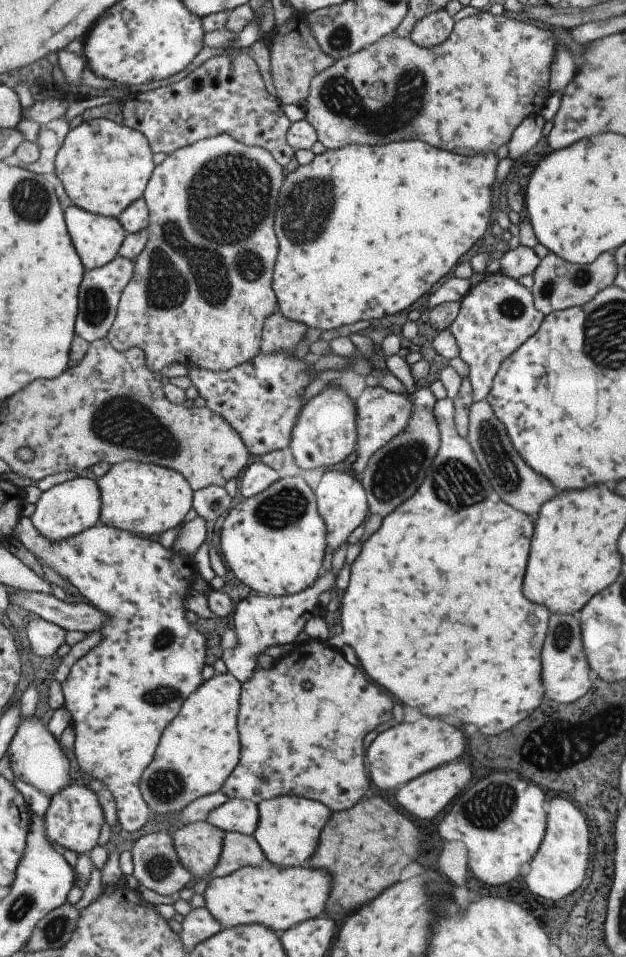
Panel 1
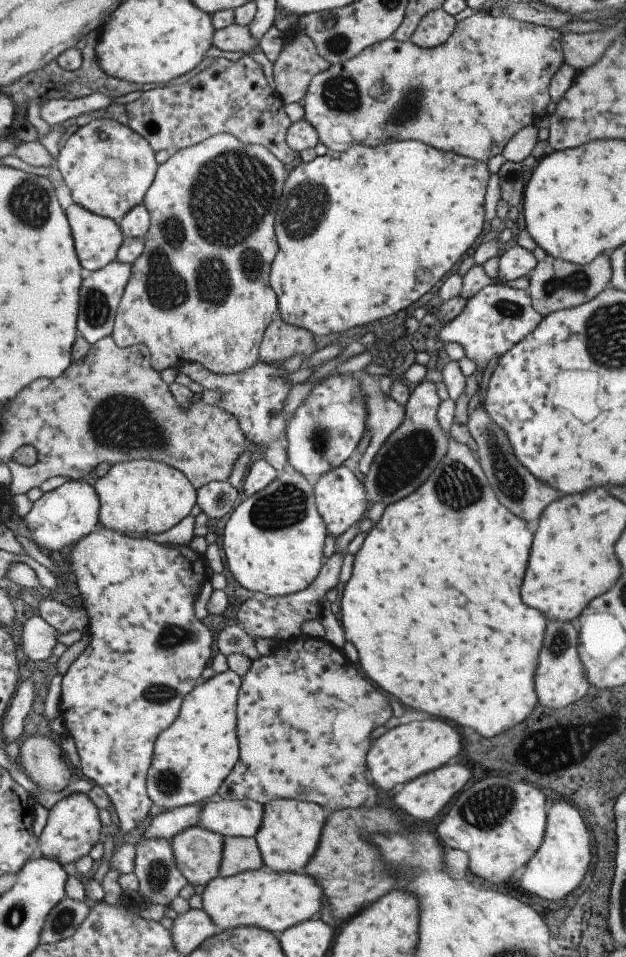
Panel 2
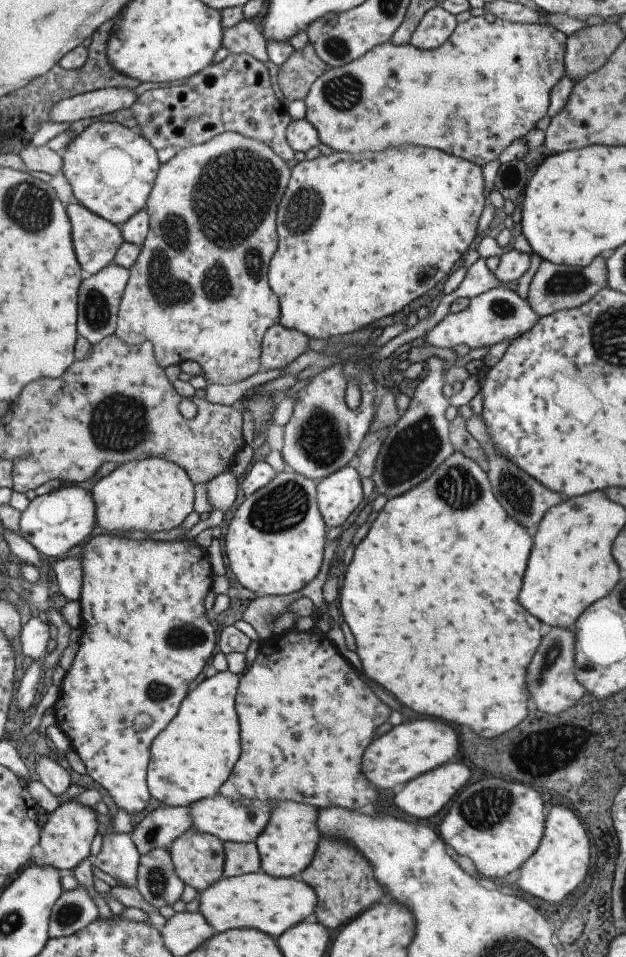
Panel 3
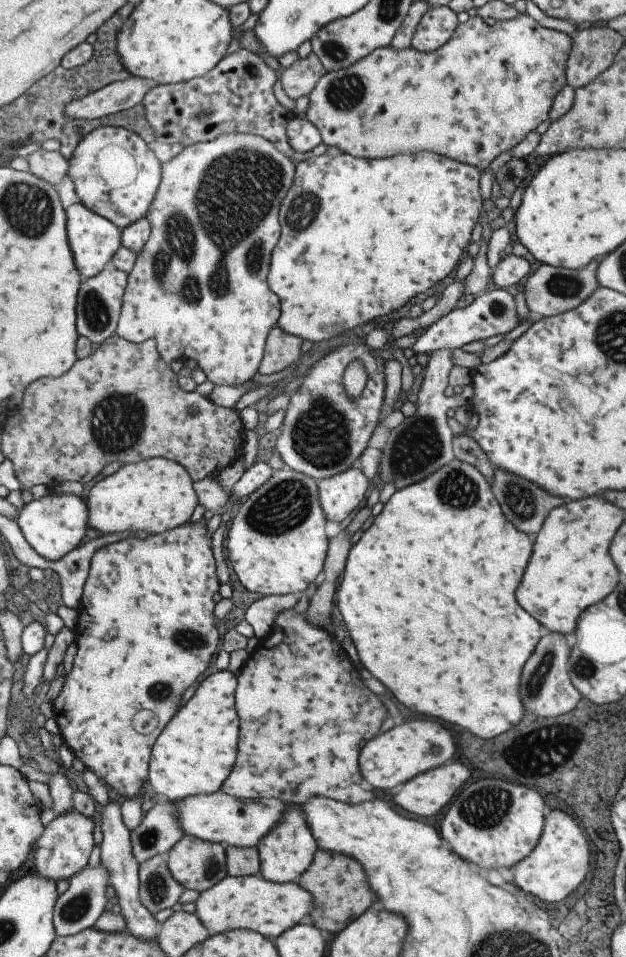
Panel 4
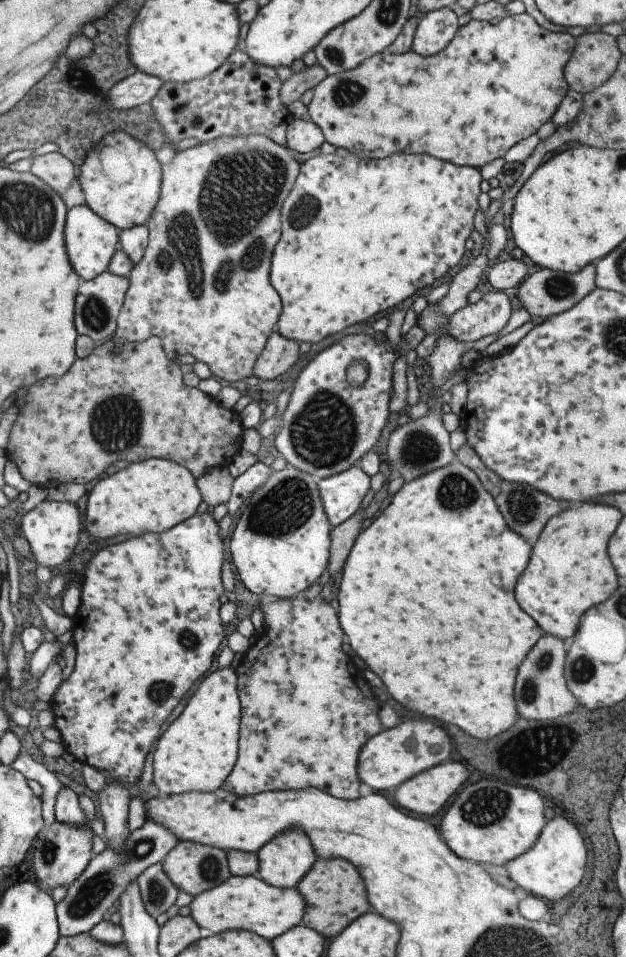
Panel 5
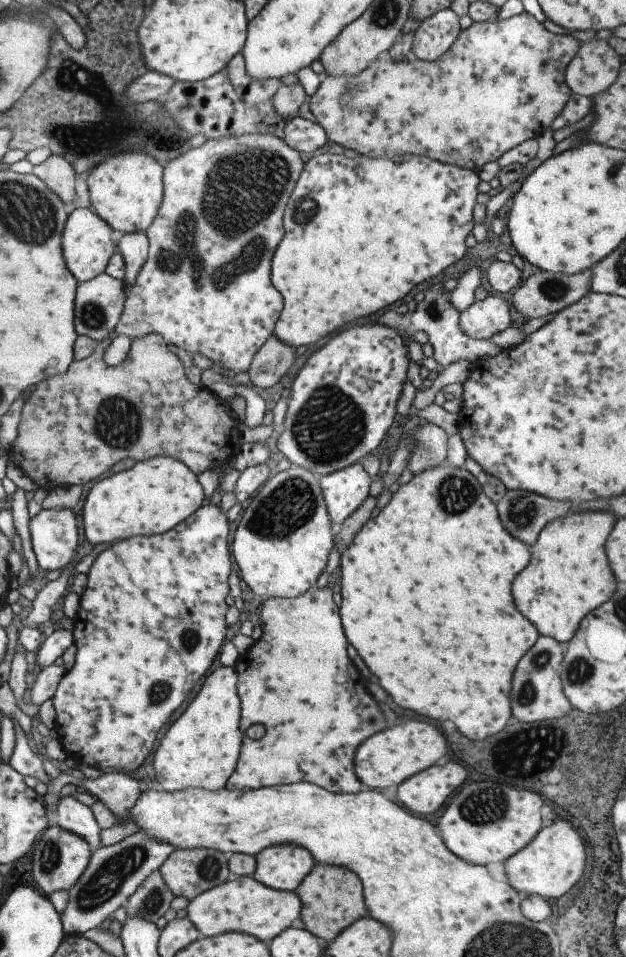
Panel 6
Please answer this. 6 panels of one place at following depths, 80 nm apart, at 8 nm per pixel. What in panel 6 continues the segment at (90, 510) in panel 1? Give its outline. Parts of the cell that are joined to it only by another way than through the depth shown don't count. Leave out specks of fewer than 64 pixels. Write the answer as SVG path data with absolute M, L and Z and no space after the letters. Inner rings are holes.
M41 509L28 518L30 546L43 570L67 569L77 545L77 524L70 509Z

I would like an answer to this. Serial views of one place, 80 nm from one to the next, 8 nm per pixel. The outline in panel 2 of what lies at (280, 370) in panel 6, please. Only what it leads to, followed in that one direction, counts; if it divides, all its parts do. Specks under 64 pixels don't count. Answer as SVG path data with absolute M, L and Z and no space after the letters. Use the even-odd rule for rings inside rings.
M277 315L263 332L258 348L258 362L280 364L289 356L301 354L305 358L316 350L313 335L308 330L287 324Z

